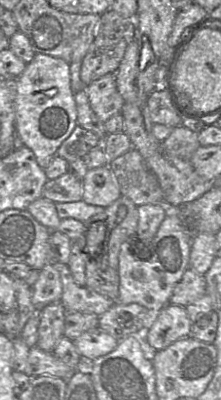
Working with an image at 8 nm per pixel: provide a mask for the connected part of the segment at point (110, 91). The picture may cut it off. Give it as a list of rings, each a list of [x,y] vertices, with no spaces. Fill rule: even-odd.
[[[106,74],[84,86],[89,104],[96,116],[105,122],[116,114],[121,114],[124,104],[116,87],[115,74]]]

